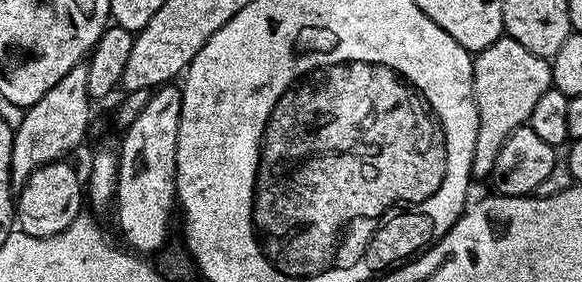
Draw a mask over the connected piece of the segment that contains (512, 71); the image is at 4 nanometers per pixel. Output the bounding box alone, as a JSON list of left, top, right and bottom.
[471,34,552,177]

